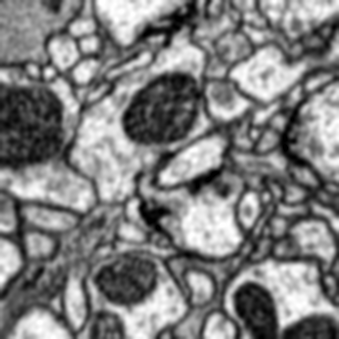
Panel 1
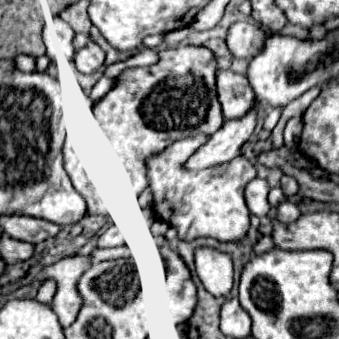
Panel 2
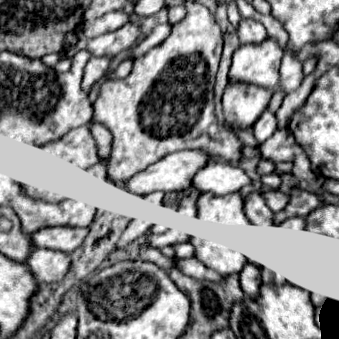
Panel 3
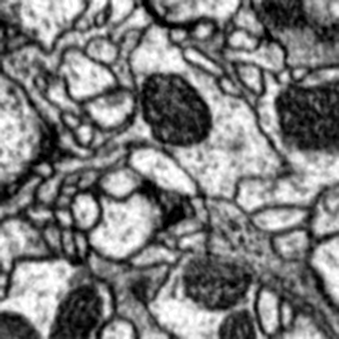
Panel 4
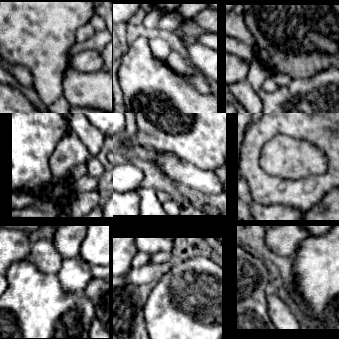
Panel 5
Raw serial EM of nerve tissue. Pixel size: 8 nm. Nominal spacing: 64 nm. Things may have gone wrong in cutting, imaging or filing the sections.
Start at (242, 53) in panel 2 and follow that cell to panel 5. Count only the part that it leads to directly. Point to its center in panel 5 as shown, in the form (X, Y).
(88, 62)

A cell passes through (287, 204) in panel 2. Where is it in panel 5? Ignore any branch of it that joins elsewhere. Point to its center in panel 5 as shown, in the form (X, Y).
(43, 257)

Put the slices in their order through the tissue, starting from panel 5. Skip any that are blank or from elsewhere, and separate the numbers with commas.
5, 3, 4, 1, 2

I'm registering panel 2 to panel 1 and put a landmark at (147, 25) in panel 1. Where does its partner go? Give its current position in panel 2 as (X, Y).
(152, 26)

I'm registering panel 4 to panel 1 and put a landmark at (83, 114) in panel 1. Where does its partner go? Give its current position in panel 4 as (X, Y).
(254, 113)

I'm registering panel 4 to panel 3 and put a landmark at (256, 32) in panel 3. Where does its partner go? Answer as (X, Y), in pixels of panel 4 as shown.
(92, 54)

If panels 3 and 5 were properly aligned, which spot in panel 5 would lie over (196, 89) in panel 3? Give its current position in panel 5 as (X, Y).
(140, 110)

